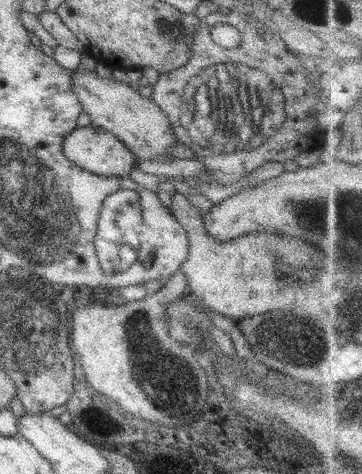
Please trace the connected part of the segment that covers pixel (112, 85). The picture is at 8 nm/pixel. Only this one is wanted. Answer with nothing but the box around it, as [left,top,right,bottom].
[69,71,177,160]

